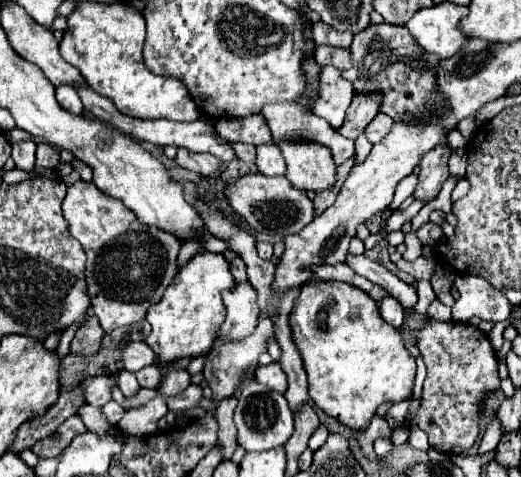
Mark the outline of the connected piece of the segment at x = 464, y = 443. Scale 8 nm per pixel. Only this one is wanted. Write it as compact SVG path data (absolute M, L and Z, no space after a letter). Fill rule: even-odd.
M429 318L427 324L415 332L417 338L417 348L423 356L423 362L427 366L427 378L423 382L423 396L421 396L421 406L415 414L405 416L405 424L413 422L419 426L425 434L429 434L429 444L448 455L459 455L467 452L475 440L479 438L479 416L481 416L481 406L483 400L487 398L489 392L499 390L499 374L497 366L499 360L495 356L495 350L483 330L471 324L461 324L461 322L439 322Z

